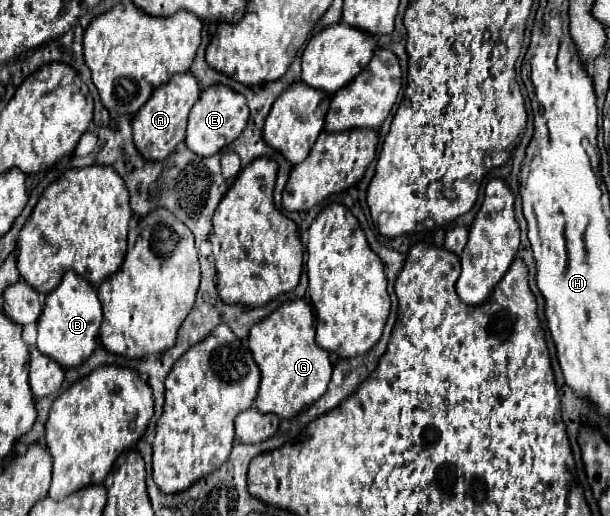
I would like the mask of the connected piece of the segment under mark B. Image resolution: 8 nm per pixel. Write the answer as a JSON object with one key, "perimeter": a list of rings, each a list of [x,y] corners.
{"perimeter":[[[66,271],[62,283],[54,291],[50,291],[50,295],[46,295],[42,315],[36,321],[38,331],[36,347],[40,353],[48,355],[62,367],[76,367],[82,361],[86,361],[94,351],[100,323],[102,323],[102,305],[98,301],[94,287],[86,279],[82,279],[82,275]]]}

